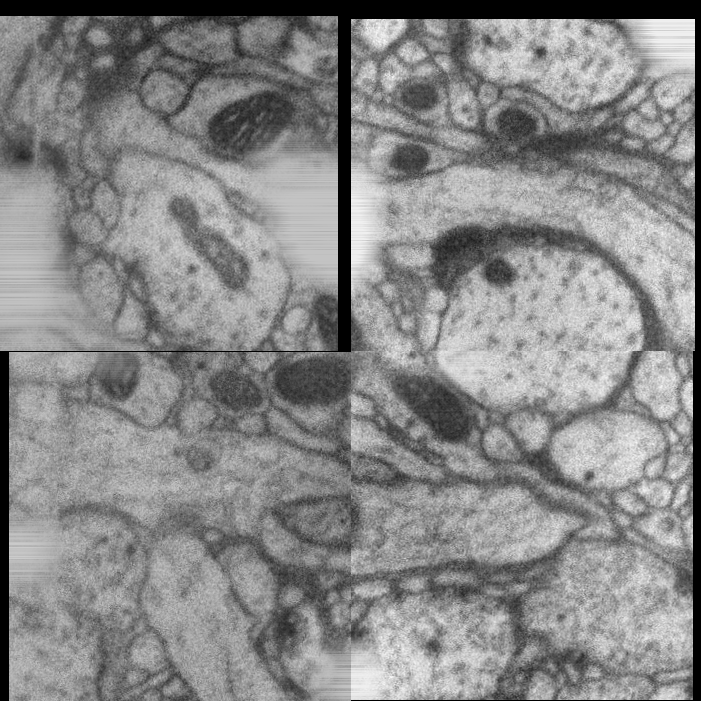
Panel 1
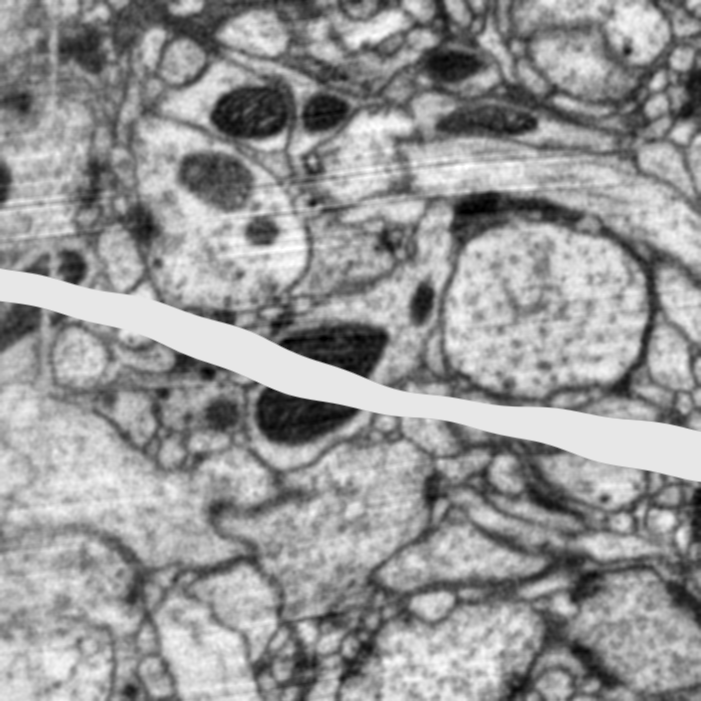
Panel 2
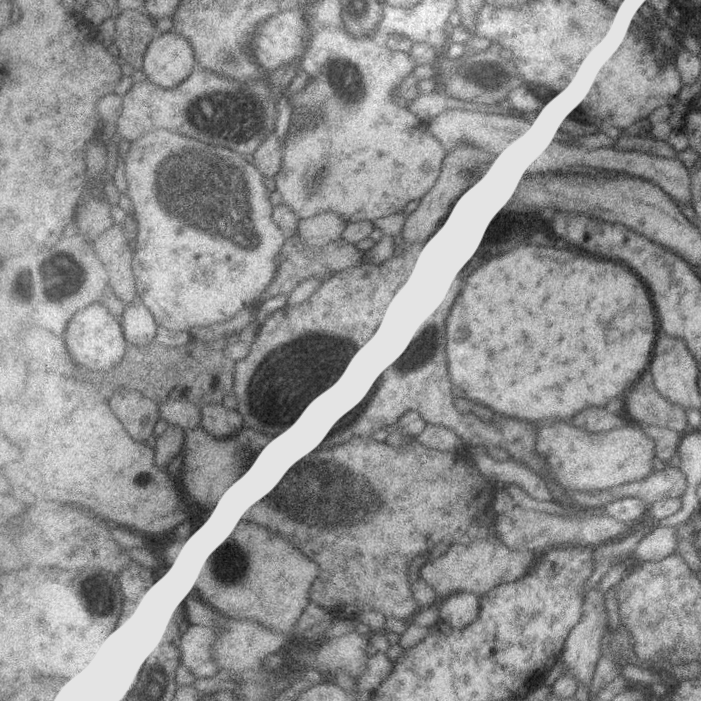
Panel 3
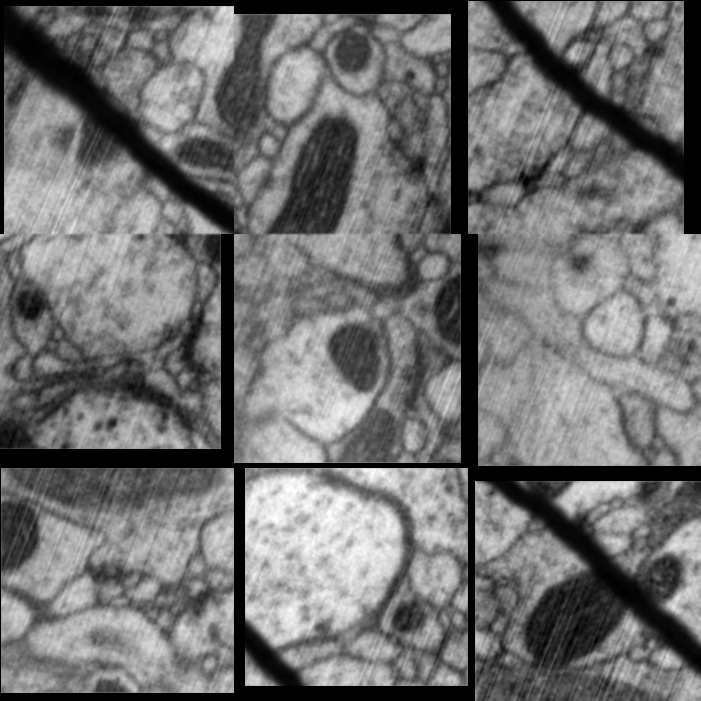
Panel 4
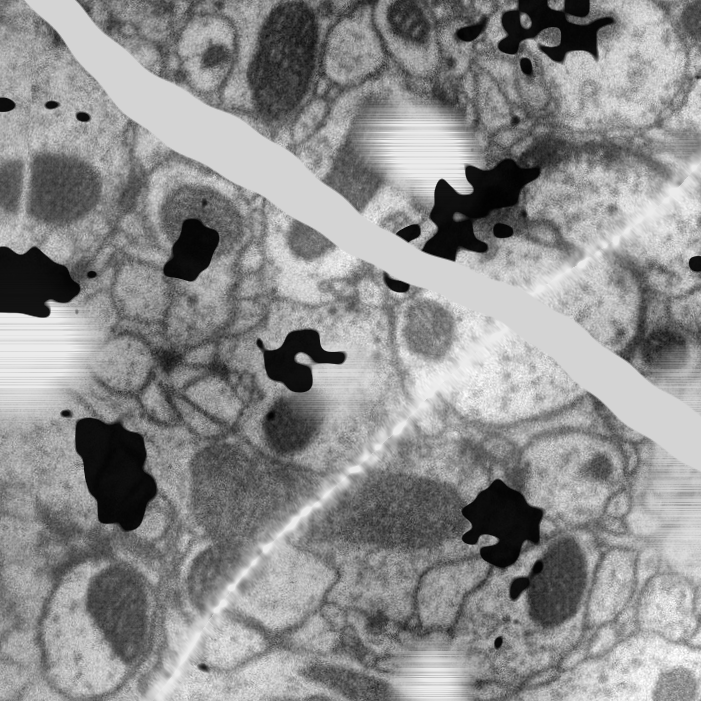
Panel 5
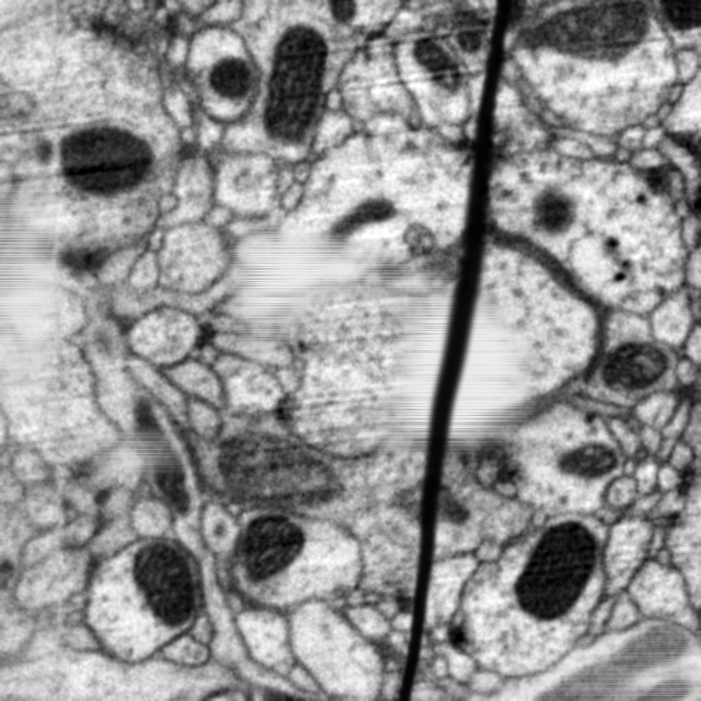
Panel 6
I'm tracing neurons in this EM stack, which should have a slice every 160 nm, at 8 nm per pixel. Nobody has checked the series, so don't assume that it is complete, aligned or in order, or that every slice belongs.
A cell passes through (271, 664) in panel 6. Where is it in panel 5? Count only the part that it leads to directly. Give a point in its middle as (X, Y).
(232, 642)

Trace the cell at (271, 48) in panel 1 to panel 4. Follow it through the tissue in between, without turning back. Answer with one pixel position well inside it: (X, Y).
(338, 194)

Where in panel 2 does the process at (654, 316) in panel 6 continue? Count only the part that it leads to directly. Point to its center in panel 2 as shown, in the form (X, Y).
(669, 356)

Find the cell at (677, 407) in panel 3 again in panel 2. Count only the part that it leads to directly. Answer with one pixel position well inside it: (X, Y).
(641, 381)

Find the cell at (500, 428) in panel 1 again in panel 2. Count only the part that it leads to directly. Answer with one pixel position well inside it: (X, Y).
(508, 474)

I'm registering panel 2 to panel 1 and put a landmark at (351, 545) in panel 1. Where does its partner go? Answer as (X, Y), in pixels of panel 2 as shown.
(355, 566)

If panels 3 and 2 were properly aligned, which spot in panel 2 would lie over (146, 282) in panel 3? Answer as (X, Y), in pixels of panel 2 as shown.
(162, 273)

